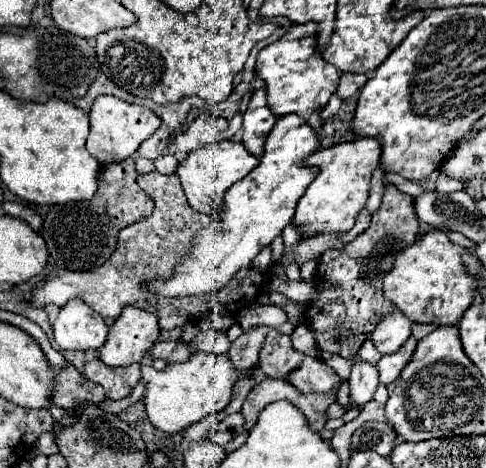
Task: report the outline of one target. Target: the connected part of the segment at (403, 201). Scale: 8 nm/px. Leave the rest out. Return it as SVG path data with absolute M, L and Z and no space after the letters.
M395 186L385 188L381 208L373 214L371 226L359 234L353 242L345 244L343 250L327 250L317 268L315 288L319 296L311 300L305 312L315 342L321 350L339 354L343 358L357 356L365 340L377 326L377 318L393 312L393 304L385 300L381 282L393 266L393 256L417 240L419 220L413 208L413 198L399 192Z

